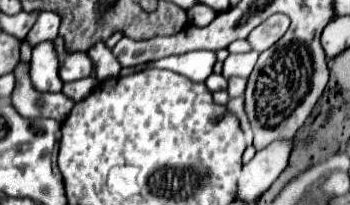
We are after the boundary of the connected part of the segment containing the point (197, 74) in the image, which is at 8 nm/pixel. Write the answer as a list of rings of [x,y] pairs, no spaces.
[[[193,51],[185,55],[171,55],[171,57],[157,59],[151,63],[151,67],[175,71],[195,83],[203,83],[211,75],[215,61],[217,59],[213,51]]]

